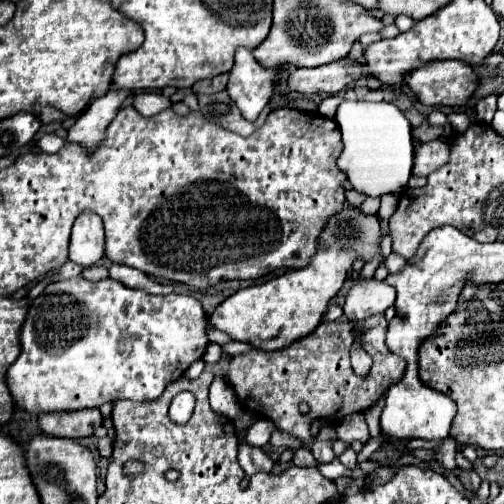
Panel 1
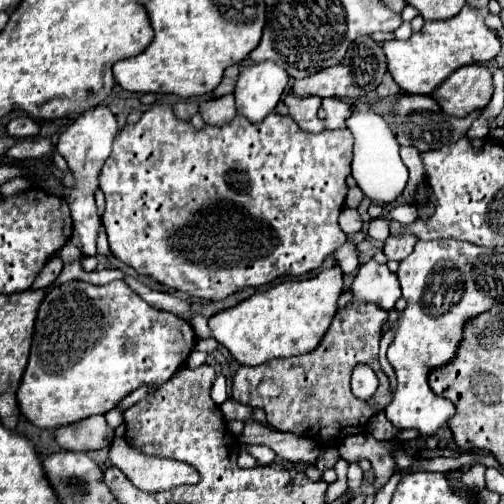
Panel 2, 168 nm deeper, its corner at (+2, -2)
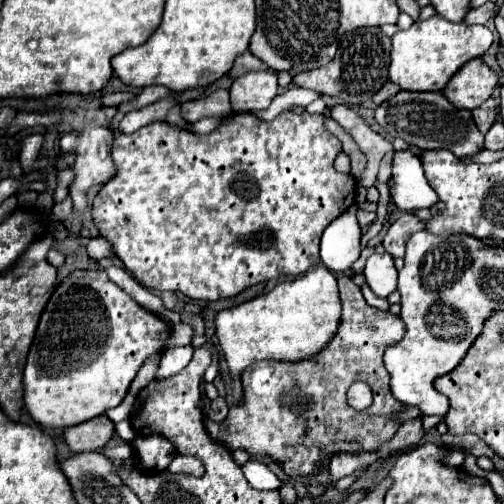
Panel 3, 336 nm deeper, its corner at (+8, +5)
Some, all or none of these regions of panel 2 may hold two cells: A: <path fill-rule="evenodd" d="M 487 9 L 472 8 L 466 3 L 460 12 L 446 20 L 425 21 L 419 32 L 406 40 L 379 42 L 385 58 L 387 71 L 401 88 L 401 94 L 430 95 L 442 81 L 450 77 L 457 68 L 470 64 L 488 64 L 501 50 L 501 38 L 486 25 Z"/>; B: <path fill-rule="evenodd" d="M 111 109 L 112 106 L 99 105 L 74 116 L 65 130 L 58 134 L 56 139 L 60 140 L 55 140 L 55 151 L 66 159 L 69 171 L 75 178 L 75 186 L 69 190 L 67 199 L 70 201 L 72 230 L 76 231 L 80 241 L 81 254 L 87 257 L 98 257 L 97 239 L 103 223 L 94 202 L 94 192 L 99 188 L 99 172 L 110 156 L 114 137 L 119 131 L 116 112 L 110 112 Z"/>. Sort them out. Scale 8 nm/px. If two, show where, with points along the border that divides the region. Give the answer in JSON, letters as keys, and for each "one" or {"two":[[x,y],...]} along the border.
{"A":"one","B":"one"}

